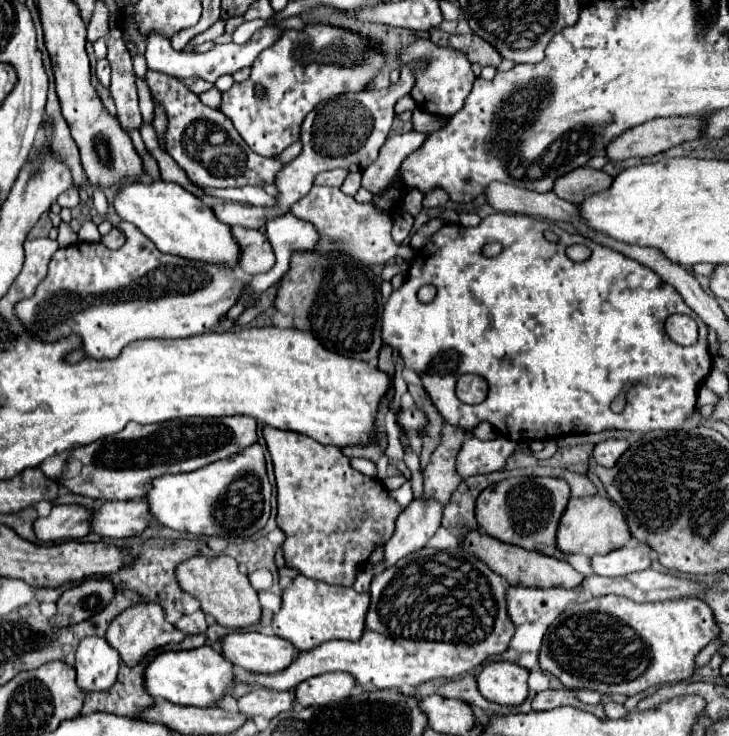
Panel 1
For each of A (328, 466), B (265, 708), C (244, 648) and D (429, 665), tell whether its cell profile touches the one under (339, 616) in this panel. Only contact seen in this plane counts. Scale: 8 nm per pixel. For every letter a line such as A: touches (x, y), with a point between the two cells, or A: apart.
A: touches (325, 581)
B: apart
C: touches (287, 641)
D: touches (344, 639)

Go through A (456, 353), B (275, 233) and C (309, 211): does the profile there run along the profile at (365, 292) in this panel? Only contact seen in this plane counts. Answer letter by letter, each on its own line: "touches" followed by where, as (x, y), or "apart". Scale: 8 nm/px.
A: touches (380, 323)
B: touches (289, 259)
C: touches (346, 252)

